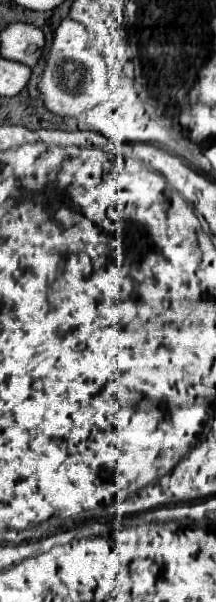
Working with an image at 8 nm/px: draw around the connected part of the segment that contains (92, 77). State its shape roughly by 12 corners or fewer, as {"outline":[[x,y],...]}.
{"outline":[[65,19],[39,91],[59,117],[109,95],[107,65],[85,27]]}

